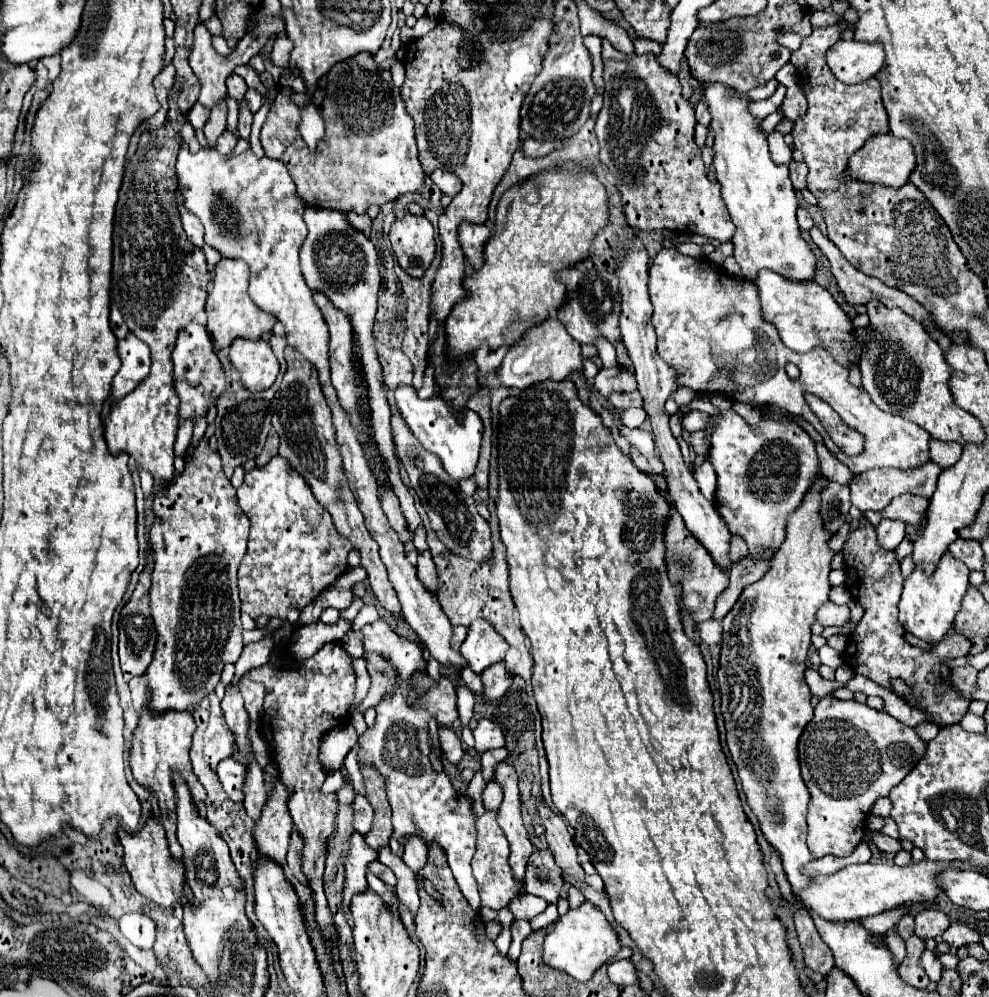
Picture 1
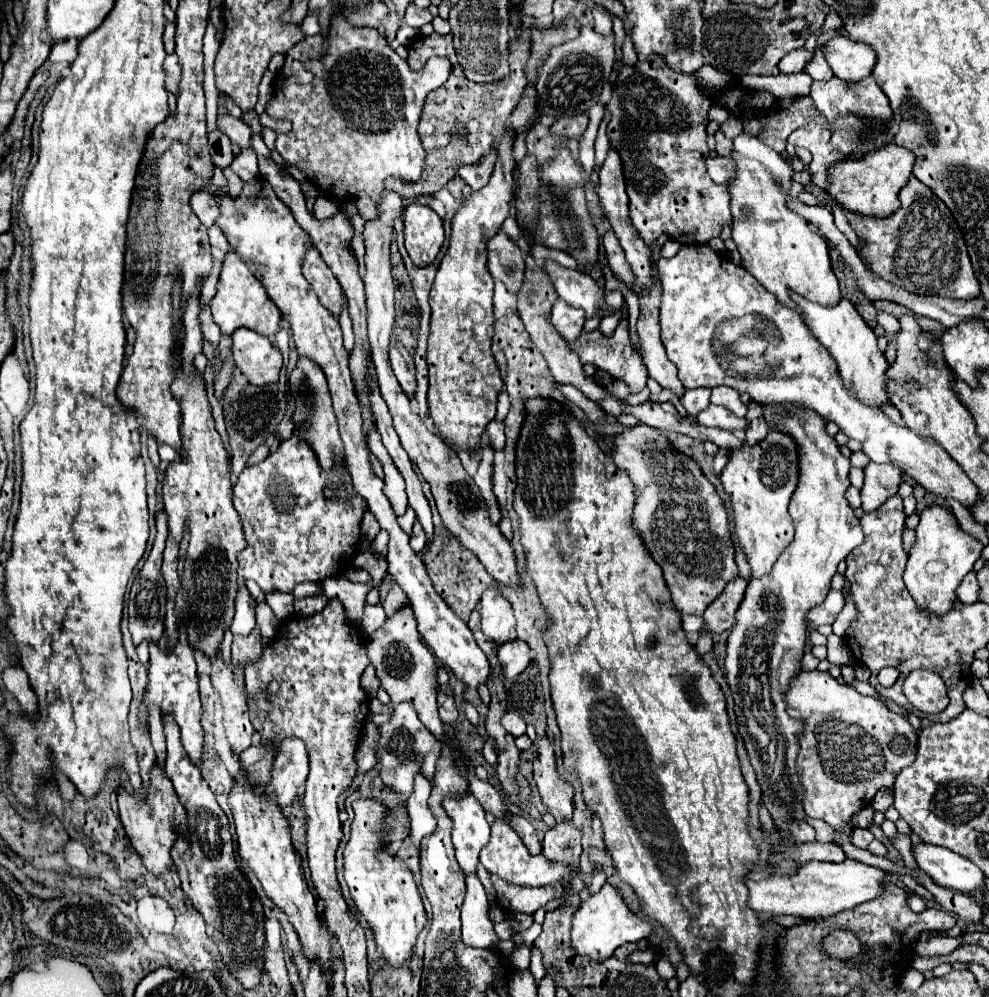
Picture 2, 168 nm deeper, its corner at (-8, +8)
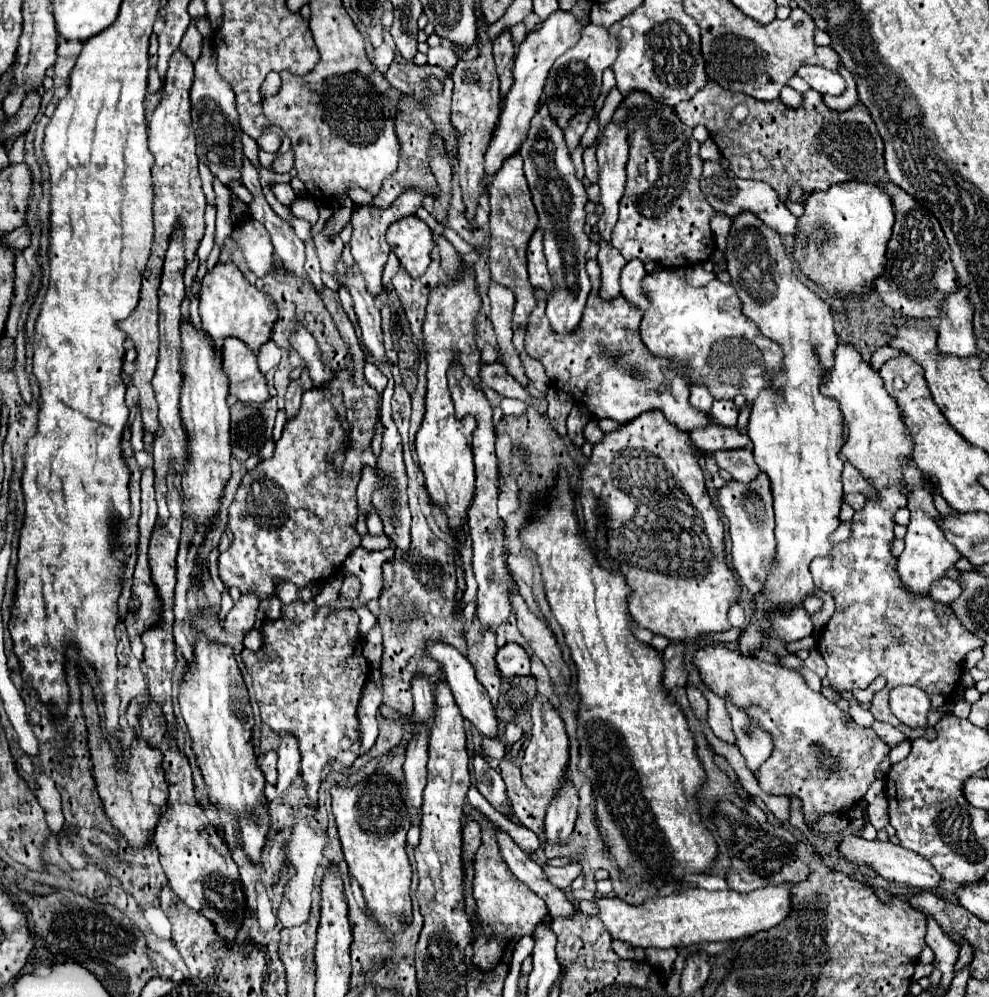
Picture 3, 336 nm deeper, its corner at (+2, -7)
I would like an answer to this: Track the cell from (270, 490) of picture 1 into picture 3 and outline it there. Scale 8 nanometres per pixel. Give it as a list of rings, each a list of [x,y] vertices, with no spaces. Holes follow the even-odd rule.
[[[348,370],[336,372],[336,378],[334,378],[328,386],[332,388],[334,394],[336,394],[336,392],[344,392],[344,394],[346,394],[346,402],[352,406],[352,412],[354,412],[354,426],[350,426],[350,430],[344,430],[344,428],[340,426],[338,416],[336,416],[332,404],[324,398],[324,392],[322,392],[322,390],[306,390],[306,392],[302,394],[302,406],[300,406],[298,414],[296,414],[290,422],[286,422],[284,432],[282,432],[282,438],[276,442],[274,456],[272,456],[270,460],[260,462],[254,470],[246,472],[246,476],[244,476],[242,482],[240,482],[240,488],[236,490],[236,496],[234,496],[230,508],[228,508],[228,530],[232,532],[234,540],[232,540],[230,548],[224,550],[224,552],[220,554],[220,558],[218,558],[220,580],[224,582],[226,588],[236,586],[242,594],[254,592],[254,594],[258,596],[258,600],[266,600],[266,598],[270,598],[270,596],[276,592],[276,580],[278,580],[278,578],[280,578],[280,580],[290,580],[290,582],[294,582],[298,588],[304,588],[304,586],[308,586],[310,582],[320,580],[320,578],[322,578],[322,580],[330,580],[330,578],[334,578],[334,576],[340,572],[342,562],[348,558],[348,554],[350,554],[354,548],[360,546],[360,534],[358,534],[356,528],[354,528],[354,526],[356,526],[356,518],[358,518],[358,510],[356,510],[356,486],[358,486],[358,482],[360,482],[360,472],[362,472],[362,468],[368,466],[368,464],[370,464],[370,466],[376,464],[376,456],[372,454],[372,448],[370,448],[370,440],[372,440],[372,436],[374,436],[374,422],[376,422],[376,414],[378,414],[378,410],[376,410],[376,390],[374,390],[370,384],[364,384],[362,388],[354,388],[352,372],[348,372]],[[346,436],[350,436],[350,444],[346,446],[344,468],[342,468],[342,472],[338,474],[338,470],[336,470],[334,464],[332,464],[332,454],[340,448],[340,444],[344,444],[344,438],[346,438]]]

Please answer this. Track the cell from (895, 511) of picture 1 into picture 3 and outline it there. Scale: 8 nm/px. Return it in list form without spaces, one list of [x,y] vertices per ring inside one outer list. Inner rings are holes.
[[[844,457],[842,484],[844,493],[863,493],[870,498],[878,498],[878,492],[863,478],[861,473],[853,467]]]

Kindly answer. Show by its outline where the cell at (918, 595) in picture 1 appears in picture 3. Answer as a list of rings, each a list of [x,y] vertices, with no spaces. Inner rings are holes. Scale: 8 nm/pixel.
[[[914,488],[914,496],[908,498],[908,510],[910,510],[910,524],[908,524],[908,534],[904,538],[906,548],[898,558],[896,570],[902,586],[912,594],[912,596],[928,596],[930,588],[934,582],[946,576],[950,568],[956,566],[956,562],[962,558],[962,554],[950,544],[942,530],[938,528],[938,510],[932,504],[932,494],[928,488]]]

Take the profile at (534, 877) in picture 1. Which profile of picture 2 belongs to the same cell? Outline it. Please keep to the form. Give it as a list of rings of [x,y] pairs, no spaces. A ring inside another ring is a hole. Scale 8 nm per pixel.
[[[564,819],[556,821],[556,825],[550,827],[544,835],[542,855],[548,857],[550,861],[568,861],[570,865],[574,865],[574,871],[568,877],[564,877],[564,883],[570,883],[570,879],[578,873],[578,861],[582,853],[580,837],[582,831],[572,821]]]

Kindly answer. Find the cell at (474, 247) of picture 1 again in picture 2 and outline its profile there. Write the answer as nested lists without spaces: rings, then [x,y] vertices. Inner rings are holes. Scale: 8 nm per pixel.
[[[496,233],[488,241],[488,271],[494,279],[502,281],[510,293],[518,293],[524,277],[524,257],[516,243],[506,233]]]

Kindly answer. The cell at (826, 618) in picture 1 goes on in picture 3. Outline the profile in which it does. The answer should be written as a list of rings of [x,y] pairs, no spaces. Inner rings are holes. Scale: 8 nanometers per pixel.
[[[794,608],[794,612],[782,616],[780,612],[770,616],[770,630],[784,642],[794,642],[814,634],[810,618],[804,614],[804,608]]]

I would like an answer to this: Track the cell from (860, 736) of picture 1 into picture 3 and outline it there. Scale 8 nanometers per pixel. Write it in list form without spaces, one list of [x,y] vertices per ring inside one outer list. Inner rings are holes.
[[[714,644],[698,648],[698,652],[694,654],[694,664],[698,666],[704,682],[708,682],[708,686],[718,696],[730,696],[736,706],[746,708],[752,720],[772,734],[774,752],[766,760],[766,764],[762,764],[756,776],[764,792],[800,798],[806,824],[816,824],[826,814],[842,816],[846,810],[850,810],[864,798],[868,786],[876,780],[878,766],[890,752],[890,746],[884,740],[880,740],[872,728],[858,726],[824,694],[810,690],[802,674],[784,666],[766,664],[758,658],[744,658],[736,650],[728,650]]]

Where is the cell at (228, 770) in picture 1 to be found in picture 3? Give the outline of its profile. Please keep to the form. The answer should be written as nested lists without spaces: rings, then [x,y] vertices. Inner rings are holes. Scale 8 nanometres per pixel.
[[[266,752],[258,756],[258,768],[266,776],[268,784],[276,784],[276,752]]]

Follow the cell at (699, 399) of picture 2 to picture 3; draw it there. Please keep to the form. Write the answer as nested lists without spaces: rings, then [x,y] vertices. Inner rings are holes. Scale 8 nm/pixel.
[[[692,386],[690,388],[690,406],[692,408],[696,408],[700,412],[708,412],[712,402],[714,402],[714,398],[704,386]]]

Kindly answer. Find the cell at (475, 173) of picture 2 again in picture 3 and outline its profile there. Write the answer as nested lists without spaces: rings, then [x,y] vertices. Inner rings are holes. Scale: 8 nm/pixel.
[[[554,12],[550,14],[540,30],[532,30],[526,34],[526,38],[520,42],[518,52],[516,52],[516,66],[514,66],[514,84],[510,88],[510,92],[504,98],[504,110],[498,118],[498,126],[492,134],[492,142],[484,154],[486,160],[486,180],[490,176],[494,176],[506,158],[510,158],[512,154],[516,154],[520,150],[520,146],[526,140],[526,134],[530,130],[530,120],[534,118],[534,114],[538,112],[540,106],[540,94],[542,94],[542,86],[546,82],[548,70],[552,68],[552,64],[556,62],[556,58],[560,54],[564,54],[566,50],[570,50],[578,40],[580,40],[580,30],[586,26],[588,22],[578,22],[570,12]]]

